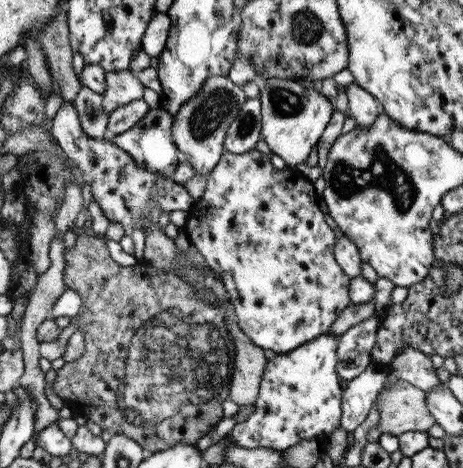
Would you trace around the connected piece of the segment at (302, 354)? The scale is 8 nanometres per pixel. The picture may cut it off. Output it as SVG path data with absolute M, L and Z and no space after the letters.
M327 332L295 350L277 353L262 375L253 413L231 430L237 447L271 448L283 452L303 440L328 439L341 427L342 393L336 366L338 337Z

